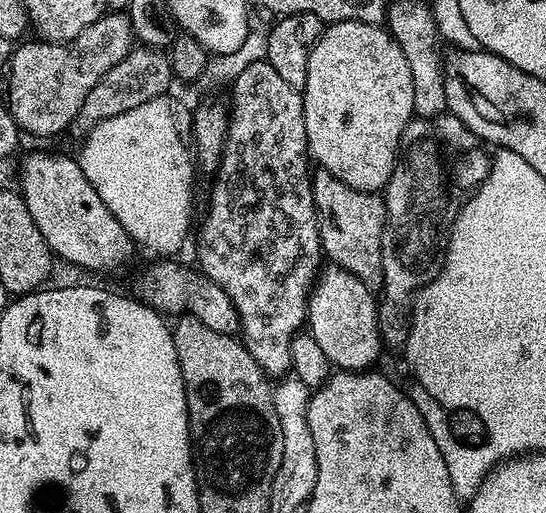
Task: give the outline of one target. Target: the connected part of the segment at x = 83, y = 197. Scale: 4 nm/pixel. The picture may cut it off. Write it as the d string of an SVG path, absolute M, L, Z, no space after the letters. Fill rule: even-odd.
M31 153L19 165L18 192L23 194L25 207L33 215L33 223L45 235L45 243L56 258L92 269L95 273L107 273L119 269L131 257L131 236L117 223L117 219L105 207L101 195L85 179L78 160L74 156L62 157L59 153Z

